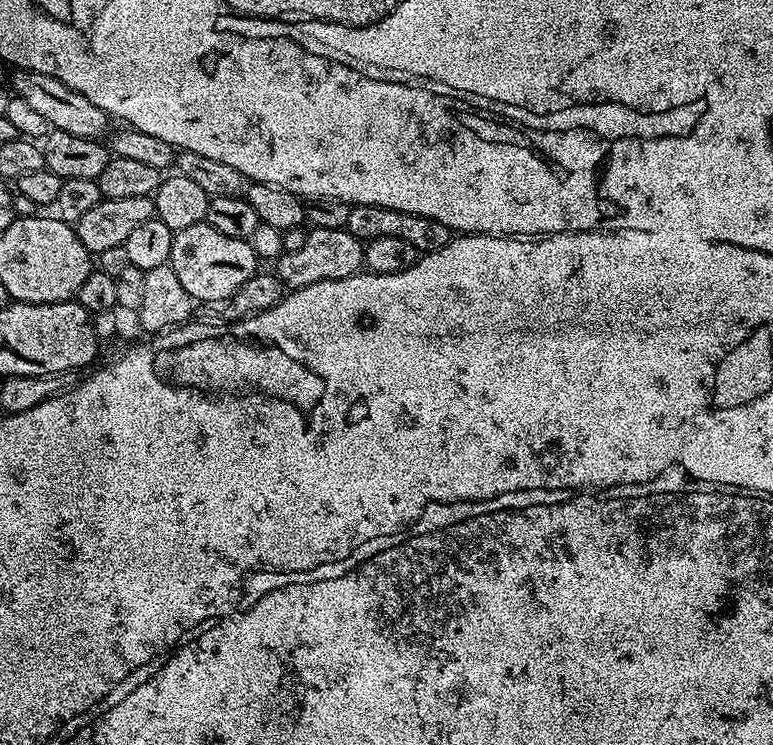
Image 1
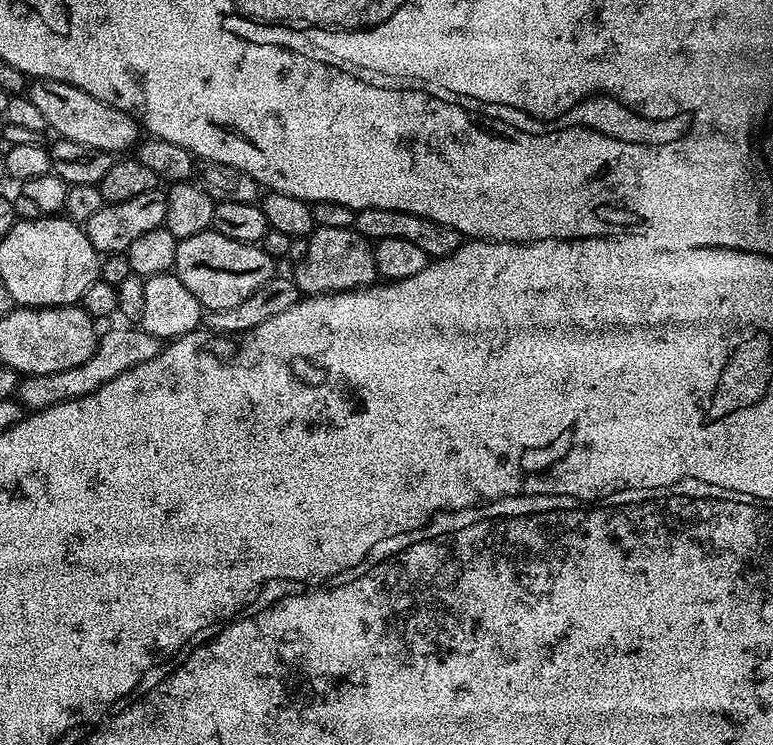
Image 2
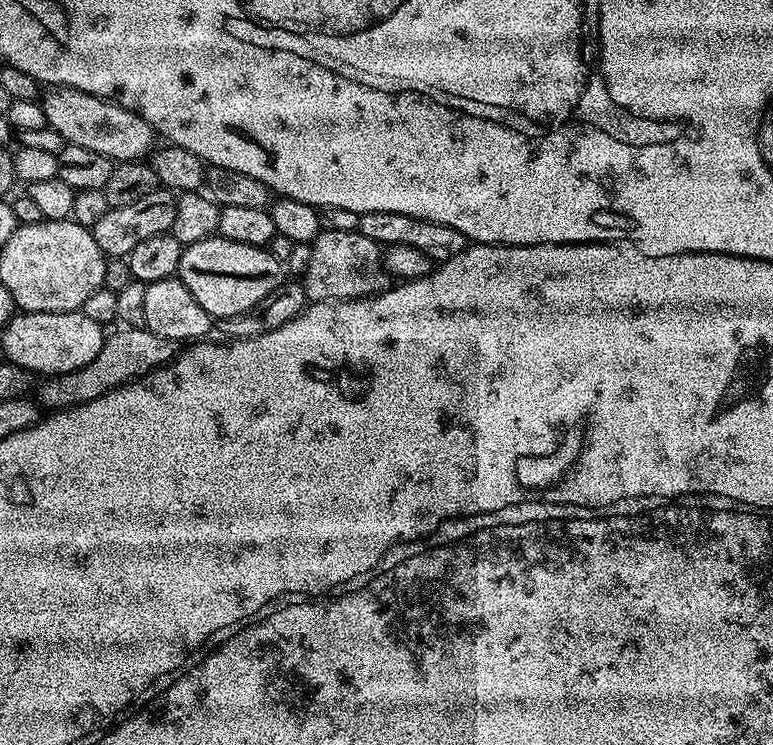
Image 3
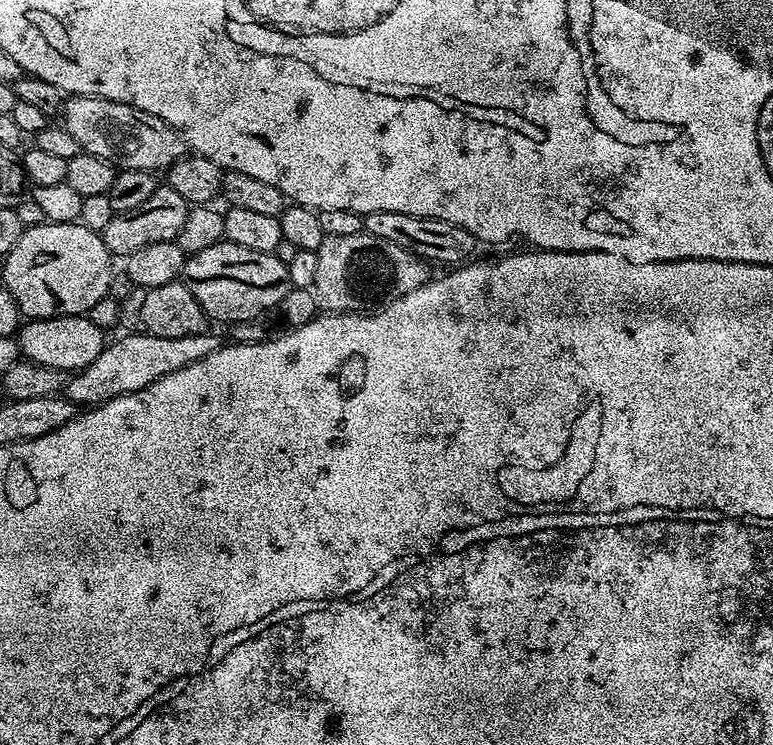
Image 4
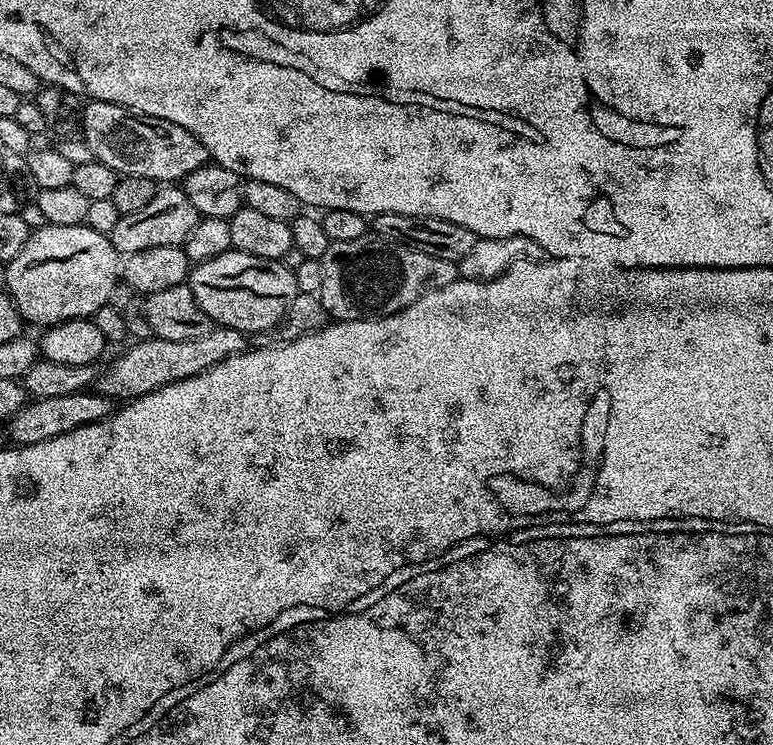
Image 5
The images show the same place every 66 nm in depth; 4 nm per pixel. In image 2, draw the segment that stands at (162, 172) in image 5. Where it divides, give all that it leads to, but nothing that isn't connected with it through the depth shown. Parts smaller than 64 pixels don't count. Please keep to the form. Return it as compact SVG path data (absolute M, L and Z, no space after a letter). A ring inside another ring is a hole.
M36 78L27 85L26 95L38 110L42 110L49 129L53 133L56 131L59 139L82 142L82 146L94 146L94 150L113 154L127 153L124 152L127 148L128 151L135 149L141 139L142 129L133 116L86 94L86 90L78 90L78 86Z

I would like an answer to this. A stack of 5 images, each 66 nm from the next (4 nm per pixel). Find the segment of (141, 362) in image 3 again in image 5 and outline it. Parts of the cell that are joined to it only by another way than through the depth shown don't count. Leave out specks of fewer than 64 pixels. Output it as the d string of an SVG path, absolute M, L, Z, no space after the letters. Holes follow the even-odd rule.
M209 327L200 336L182 342L170 342L155 338L140 338L133 348L128 348L108 369L97 375L95 391L113 402L136 400L142 394L150 394L170 382L180 382L194 374L210 370L218 362L249 347L249 337L233 328Z

